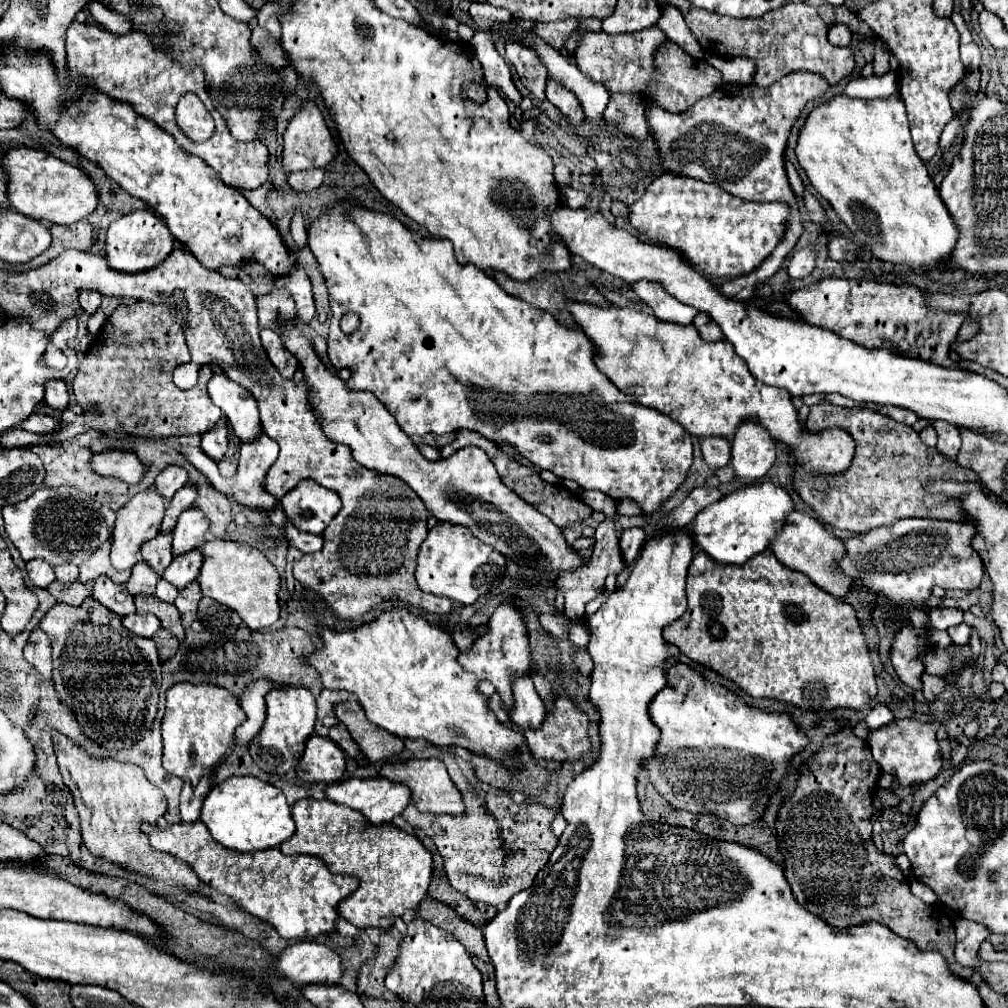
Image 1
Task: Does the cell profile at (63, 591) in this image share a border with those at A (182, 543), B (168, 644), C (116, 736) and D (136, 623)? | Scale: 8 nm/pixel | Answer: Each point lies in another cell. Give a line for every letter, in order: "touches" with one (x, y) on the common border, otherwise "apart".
A: apart
B: apart
C: touches (72, 604)
D: apart

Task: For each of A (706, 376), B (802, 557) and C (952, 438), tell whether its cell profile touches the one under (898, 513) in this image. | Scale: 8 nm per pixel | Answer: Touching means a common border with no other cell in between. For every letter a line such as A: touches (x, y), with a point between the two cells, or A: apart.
A: touches (821, 432)
B: touches (823, 524)
C: touches (944, 455)

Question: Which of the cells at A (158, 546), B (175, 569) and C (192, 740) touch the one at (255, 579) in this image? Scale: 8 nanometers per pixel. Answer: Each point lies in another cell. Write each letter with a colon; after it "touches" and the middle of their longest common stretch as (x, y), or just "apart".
A: apart
B: touches (201, 562)
C: apart

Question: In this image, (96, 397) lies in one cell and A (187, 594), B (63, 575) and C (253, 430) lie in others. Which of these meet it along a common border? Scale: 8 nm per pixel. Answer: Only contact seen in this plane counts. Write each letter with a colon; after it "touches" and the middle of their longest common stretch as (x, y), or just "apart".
A: apart
B: apart
C: touches (210, 397)

